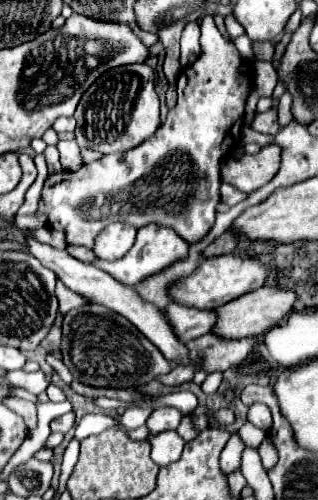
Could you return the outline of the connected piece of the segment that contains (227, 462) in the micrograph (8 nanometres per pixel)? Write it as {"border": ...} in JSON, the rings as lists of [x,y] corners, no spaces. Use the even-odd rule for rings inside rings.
{"border":[[[233,434],[233,436],[229,438],[229,442],[225,444],[225,448],[223,448],[223,452],[221,452],[221,458],[219,458],[221,472],[223,472],[225,478],[227,478],[231,472],[239,470],[239,460],[241,460],[243,448],[245,448],[245,444],[237,438],[237,434]]]}

